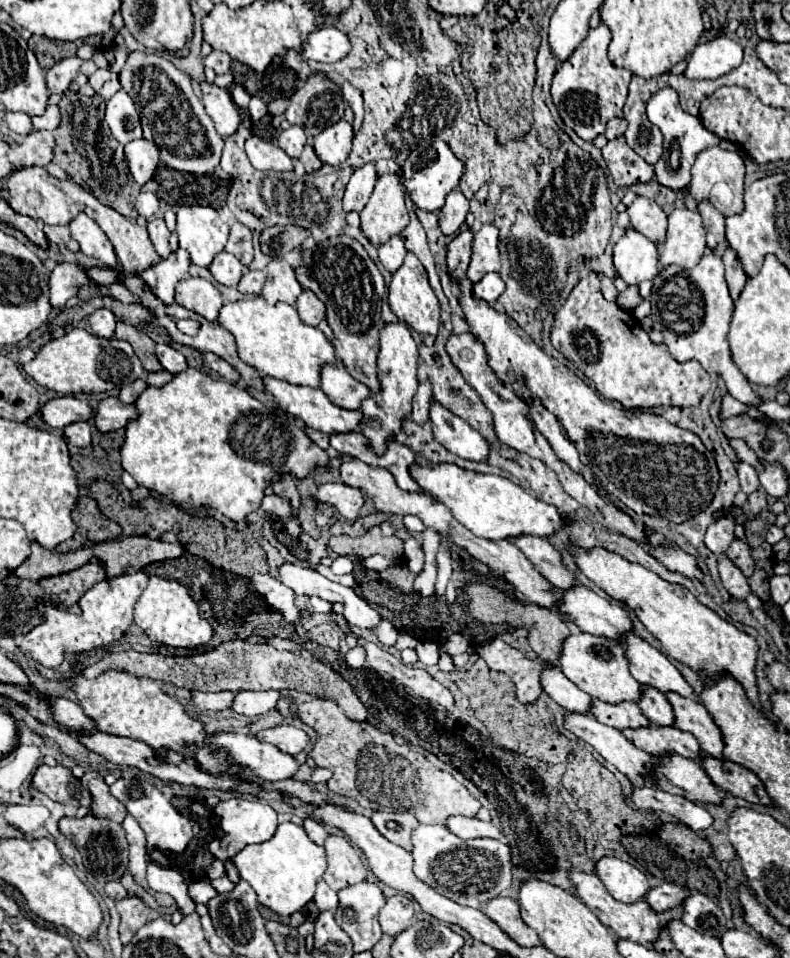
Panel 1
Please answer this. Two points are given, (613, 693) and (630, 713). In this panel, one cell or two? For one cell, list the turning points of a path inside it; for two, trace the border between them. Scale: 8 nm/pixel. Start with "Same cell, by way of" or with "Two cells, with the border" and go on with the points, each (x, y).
Two cells, with the border (593, 700), (604, 701), (604, 703), (610, 705), (619, 705), (630, 701), (638, 702)

